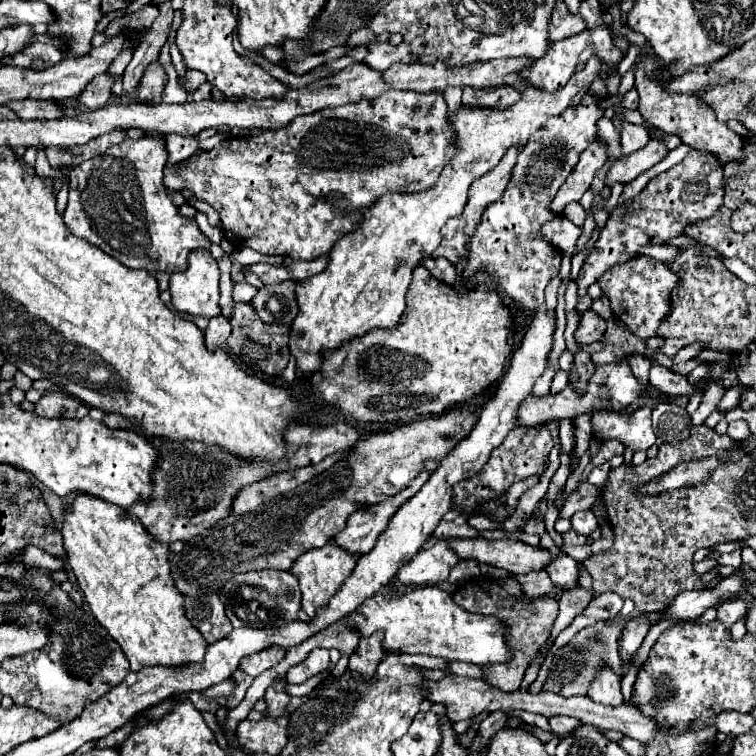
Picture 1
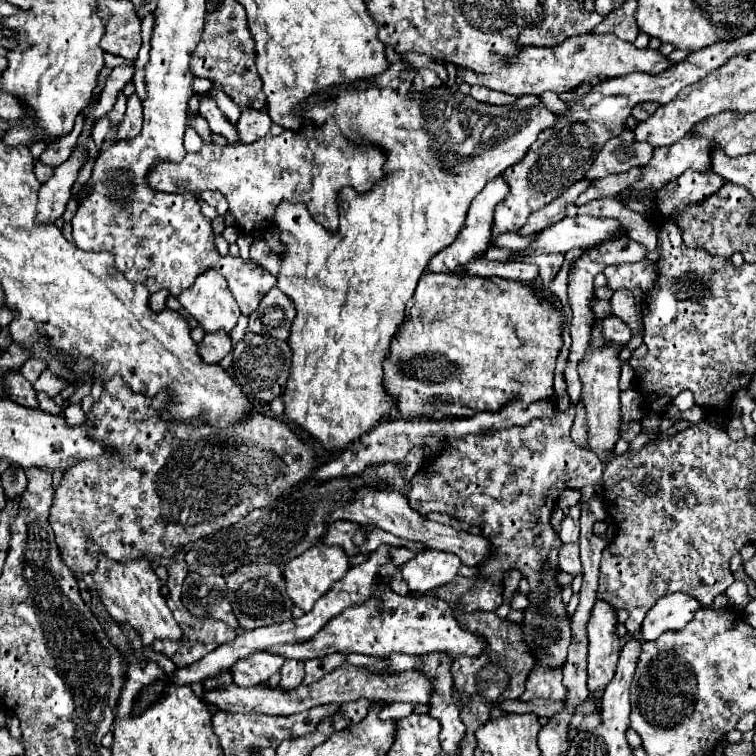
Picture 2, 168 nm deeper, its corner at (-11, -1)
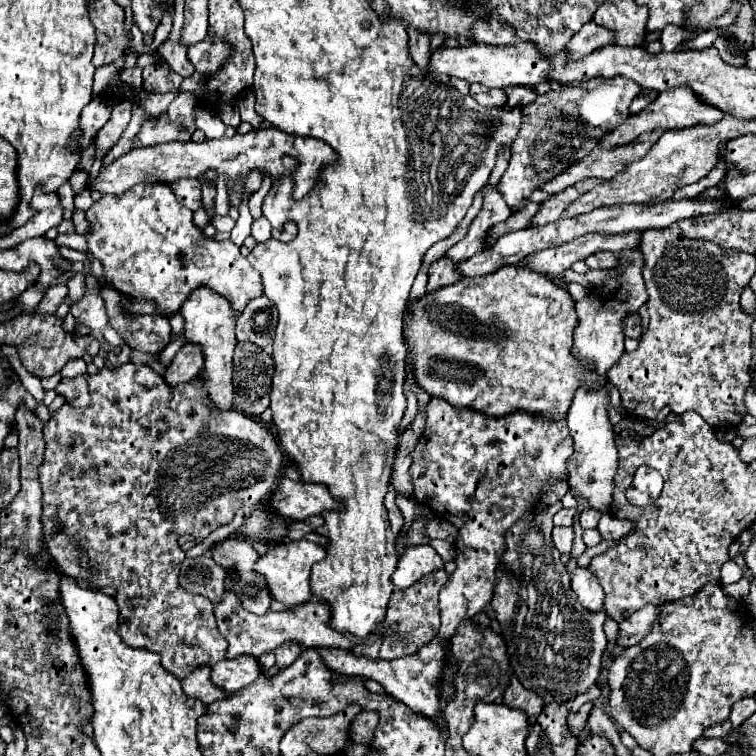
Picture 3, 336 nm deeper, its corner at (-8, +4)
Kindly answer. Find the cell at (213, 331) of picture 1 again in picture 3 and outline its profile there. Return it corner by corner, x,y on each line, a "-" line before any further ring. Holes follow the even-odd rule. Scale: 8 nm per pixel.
187,342
173,358
171,366
167,368
165,380
173,386
181,382
189,382
193,376
197,376
203,370
203,364
205,364
205,356
201,346

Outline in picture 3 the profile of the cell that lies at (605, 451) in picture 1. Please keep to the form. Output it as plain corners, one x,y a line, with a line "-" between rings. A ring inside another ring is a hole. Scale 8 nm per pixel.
553,528
553,544
561,554
569,554
573,548
575,530
573,528

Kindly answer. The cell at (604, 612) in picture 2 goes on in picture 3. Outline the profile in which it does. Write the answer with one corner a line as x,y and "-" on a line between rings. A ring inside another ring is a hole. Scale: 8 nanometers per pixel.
575,568
571,578
571,588
581,600
581,606
589,612
603,612
605,592
599,586
597,578
587,568

